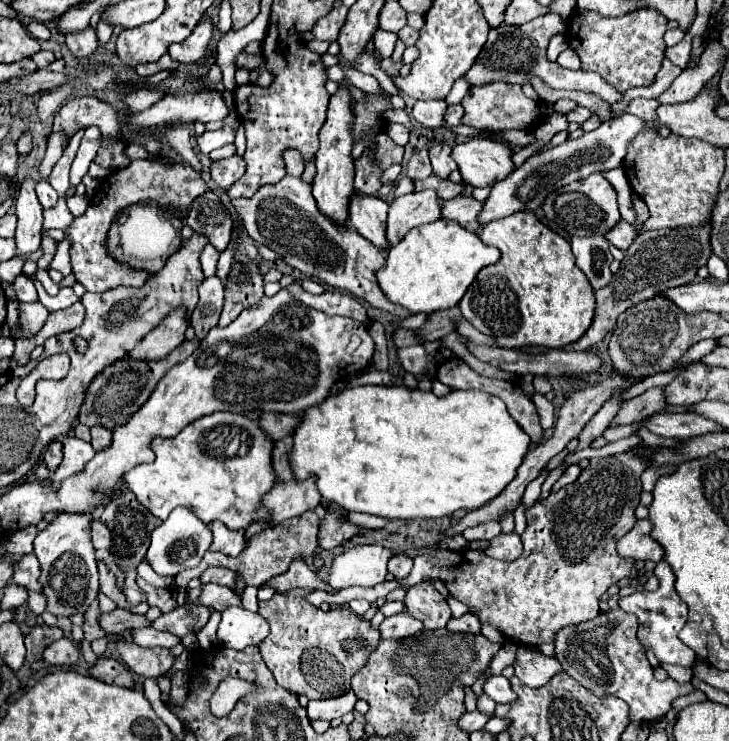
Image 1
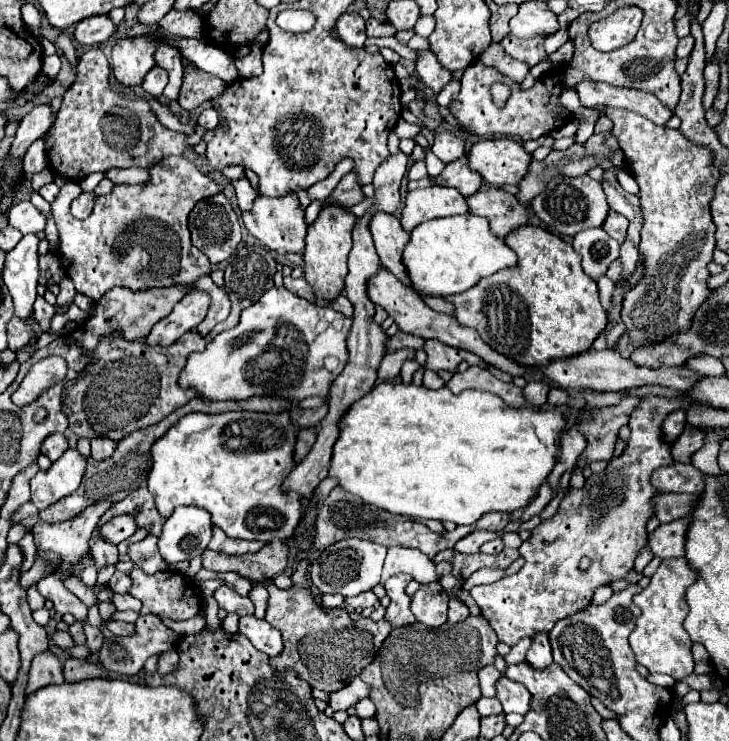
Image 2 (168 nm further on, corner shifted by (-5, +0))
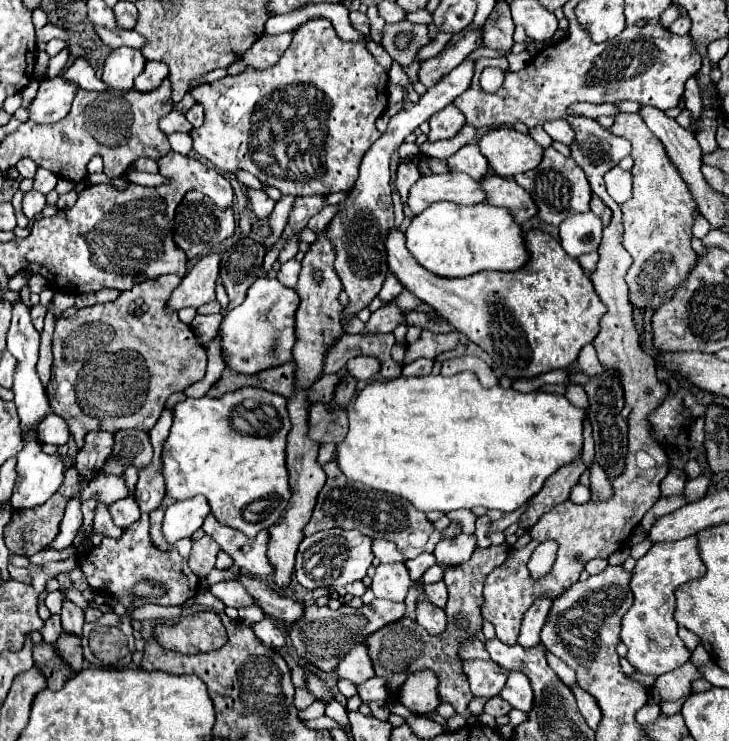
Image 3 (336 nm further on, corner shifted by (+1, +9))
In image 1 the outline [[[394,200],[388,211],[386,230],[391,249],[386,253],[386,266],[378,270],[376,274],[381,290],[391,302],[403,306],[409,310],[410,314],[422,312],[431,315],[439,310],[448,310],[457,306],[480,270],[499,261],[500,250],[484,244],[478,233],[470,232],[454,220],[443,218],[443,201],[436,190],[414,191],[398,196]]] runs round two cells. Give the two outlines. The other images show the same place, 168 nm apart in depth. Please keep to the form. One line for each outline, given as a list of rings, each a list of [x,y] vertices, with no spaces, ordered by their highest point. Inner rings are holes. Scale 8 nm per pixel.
[[[425,189],[398,196],[390,204],[386,237],[390,246],[396,246],[407,232],[422,224],[433,223],[442,218],[443,201],[436,190]]]
[[[442,217],[433,223],[422,224],[409,230],[401,242],[388,250],[386,266],[378,270],[376,278],[381,290],[391,302],[403,306],[409,310],[410,314],[422,312],[431,315],[439,310],[448,310],[448,308],[457,306],[480,270],[495,264],[500,258],[500,250],[484,244],[478,233],[470,232],[458,222]]]

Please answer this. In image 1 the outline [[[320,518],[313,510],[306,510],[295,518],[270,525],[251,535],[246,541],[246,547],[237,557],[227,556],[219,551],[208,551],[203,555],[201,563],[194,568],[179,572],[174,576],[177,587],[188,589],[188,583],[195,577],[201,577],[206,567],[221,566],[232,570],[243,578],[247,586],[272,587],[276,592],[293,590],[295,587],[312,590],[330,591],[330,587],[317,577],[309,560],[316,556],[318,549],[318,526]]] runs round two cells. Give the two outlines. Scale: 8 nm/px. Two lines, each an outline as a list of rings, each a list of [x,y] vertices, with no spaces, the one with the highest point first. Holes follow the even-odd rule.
[[[306,510],[295,518],[271,524],[269,528],[251,535],[249,541],[246,541],[246,547],[237,557],[227,556],[219,551],[208,551],[203,555],[199,565],[183,570],[174,576],[176,586],[188,589],[189,581],[195,577],[201,577],[206,567],[221,566],[232,570],[238,574],[238,577],[243,578],[246,587],[264,587],[270,578],[279,577],[287,572],[289,565],[292,565],[292,561],[296,557],[310,560],[316,556],[319,552],[317,538],[319,521],[319,516],[313,510]]]
[[[296,557],[293,559],[292,565],[289,565],[287,572],[279,577],[270,578],[264,587],[272,587],[276,592],[285,592],[286,590],[293,590],[295,587],[312,590],[326,590],[330,591],[330,587],[326,585],[317,577],[309,560]]]

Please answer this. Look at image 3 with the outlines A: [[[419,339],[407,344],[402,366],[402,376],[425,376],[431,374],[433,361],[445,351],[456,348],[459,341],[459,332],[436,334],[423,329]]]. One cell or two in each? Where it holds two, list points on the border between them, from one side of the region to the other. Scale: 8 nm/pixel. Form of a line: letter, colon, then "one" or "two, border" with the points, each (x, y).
A: two, border (433, 360), (421, 357), (404, 365)

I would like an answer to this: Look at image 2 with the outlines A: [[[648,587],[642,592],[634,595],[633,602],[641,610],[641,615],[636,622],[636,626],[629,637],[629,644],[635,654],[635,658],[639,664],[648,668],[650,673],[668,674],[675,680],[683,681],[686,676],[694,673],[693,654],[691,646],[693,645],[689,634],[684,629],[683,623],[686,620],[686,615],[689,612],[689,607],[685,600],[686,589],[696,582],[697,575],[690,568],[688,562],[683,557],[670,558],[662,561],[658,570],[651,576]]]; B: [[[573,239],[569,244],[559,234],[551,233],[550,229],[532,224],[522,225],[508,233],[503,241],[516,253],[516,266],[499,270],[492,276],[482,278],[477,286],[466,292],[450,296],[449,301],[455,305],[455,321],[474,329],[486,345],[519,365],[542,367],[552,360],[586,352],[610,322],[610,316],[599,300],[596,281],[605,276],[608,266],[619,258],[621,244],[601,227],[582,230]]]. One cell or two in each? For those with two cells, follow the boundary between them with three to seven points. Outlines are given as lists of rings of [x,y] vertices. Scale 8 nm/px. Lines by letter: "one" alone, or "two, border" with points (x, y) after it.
A: one
B: two, border (571, 244), (580, 258), (581, 267), (595, 281)

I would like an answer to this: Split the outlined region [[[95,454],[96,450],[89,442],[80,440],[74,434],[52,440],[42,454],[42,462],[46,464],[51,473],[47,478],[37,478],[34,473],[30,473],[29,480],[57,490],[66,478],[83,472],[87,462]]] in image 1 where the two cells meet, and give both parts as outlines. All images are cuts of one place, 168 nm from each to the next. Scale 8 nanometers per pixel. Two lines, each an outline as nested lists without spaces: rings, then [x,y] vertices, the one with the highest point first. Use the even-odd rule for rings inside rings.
[[[74,434],[61,438],[61,444],[63,445],[63,458],[59,467],[49,473],[47,478],[37,478],[34,473],[30,473],[31,482],[57,490],[66,478],[83,472],[87,462],[96,454],[96,450],[89,442],[80,440]]]
[[[61,439],[52,440],[42,454],[42,462],[46,464],[50,472],[53,472],[61,464],[62,458],[63,445],[61,444]]]

